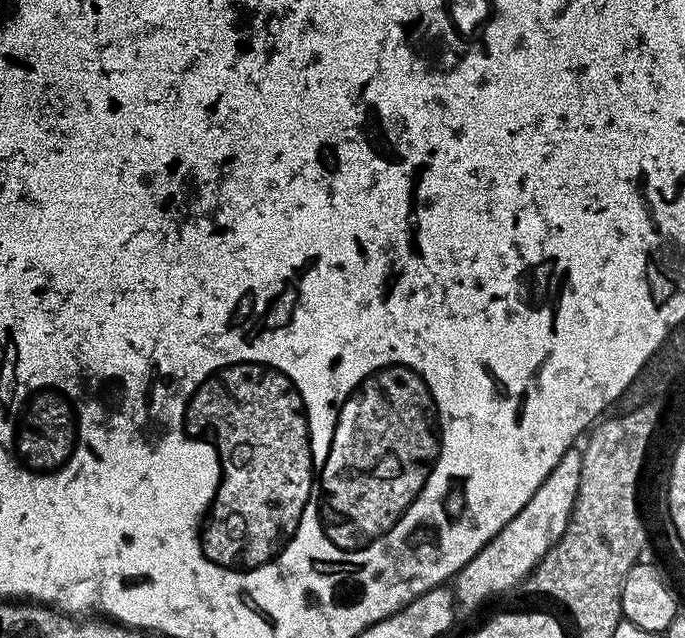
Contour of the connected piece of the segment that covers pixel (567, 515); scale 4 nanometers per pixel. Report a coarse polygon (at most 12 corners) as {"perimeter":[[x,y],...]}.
{"perimeter":[[569,448],[534,498],[454,577],[457,605],[525,583],[566,534],[582,482]]}

